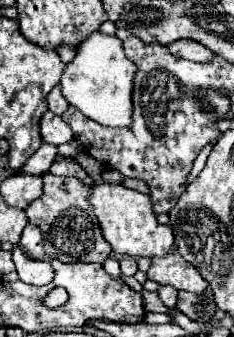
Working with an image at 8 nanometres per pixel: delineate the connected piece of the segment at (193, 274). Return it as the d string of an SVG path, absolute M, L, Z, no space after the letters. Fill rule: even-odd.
M176 250L168 252L162 258L154 258L148 268L148 278L158 284L170 284L176 290L188 290L188 292L204 292L206 280L200 276L200 272L188 264Z

